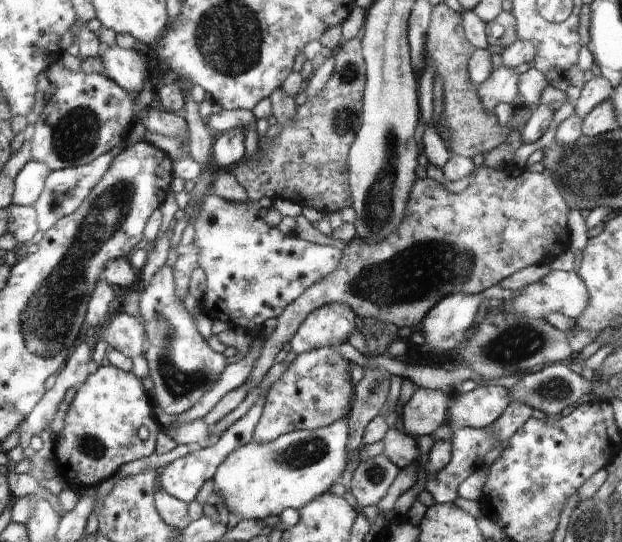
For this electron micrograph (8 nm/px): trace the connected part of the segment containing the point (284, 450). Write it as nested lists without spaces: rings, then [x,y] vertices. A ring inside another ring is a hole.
[[[357,364],[351,366],[351,384],[353,394],[349,397],[348,413],[338,418],[333,424],[321,427],[315,430],[299,429],[279,435],[272,441],[258,443],[255,441],[248,442],[233,450],[228,454],[224,461],[217,467],[216,474],[213,476],[214,492],[218,494],[219,502],[225,505],[225,508],[237,516],[237,520],[257,519],[263,522],[267,517],[279,516],[285,508],[302,509],[319,495],[333,491],[336,488],[337,480],[341,480],[341,473],[346,466],[346,456],[349,440],[349,424],[353,402],[355,402],[355,388],[365,374],[365,369]]]

